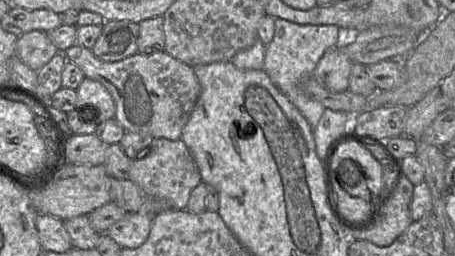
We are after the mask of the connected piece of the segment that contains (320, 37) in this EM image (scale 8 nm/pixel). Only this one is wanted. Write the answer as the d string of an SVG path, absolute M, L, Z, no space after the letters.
M275 18L275 33L274 33L274 37L273 37L273 40L272 40L272 41L271 41L271 42L270 42L270 43L269 43L269 44L267 44L267 45L266 45L266 48L265 48L265 58L264 58L264 70L265 70L265 72L266 72L266 73L267 73L267 74L268 74L268 76L269 76L269 77L270 77L270 78L271 78L271 80L272 80L272 82L273 82L273 83L274 83L274 84L275 84L275 85L276 85L276 86L277 86L277 87L278 87L278 89L279 89L279 90L280 90L280 91L281 91L281 92L282 92L282 93L283 93L283 94L284 94L284 95L285 95L285 96L286 96L286 97L287 97L287 98L288 98L288 99L289 99L289 100L290 100L290 102L291 102L291 103L293 103L293 104L294 104L294 105L295 105L295 106L296 106L296 107L297 107L297 109L298 109L298 110L299 110L299 111L300 111L300 112L301 112L301 114L302 114L302 115L303 115L303 116L304 116L304 117L305 117L305 119L306 119L306 120L307 120L307 121L308 121L308 123L309 123L309 124L310 124L310 125L311 125L311 126L312 126L312 128L313 128L313 129L314 129L314 128L315 128L315 127L316 127L316 126L317 126L317 124L318 124L318 122L319 122L319 120L320 120L320 118L321 118L321 117L322 117L322 115L323 115L323 113L324 113L324 111L325 111L325 109L327 109L327 110L328 110L328 111L329 111L329 112L341 112L341 111L334 111L334 110L331 110L331 109L328 109L328 108L325 108L325 107L324 107L324 106L323 106L323 105L322 105L322 104L321 104L321 103L320 103L320 102L318 102L318 101L316 101L316 100L313 100L313 99L311 99L311 98L309 98L309 97L308 97L308 96L307 96L307 95L306 95L306 94L305 94L305 93L304 93L304 91L303 91L303 90L302 90L302 80L303 80L303 79L306 79L306 78L308 78L308 77L313 77L313 72L314 72L314 70L315 70L315 68L316 68L316 66L317 66L317 64L318 64L318 63L319 63L319 61L320 61L320 60L321 60L321 58L322 58L322 57L323 57L323 55L324 55L324 54L325 54L325 53L326 53L326 52L327 52L327 51L328 51L328 50L330 50L330 49L332 49L332 48L334 48L334 47L336 47L336 46L339 46L339 45L340 45L340 44L341 44L341 43L342 43L342 42L347 42L347 41L348 41L348 40L349 40L349 38L351 38L351 36L352 36L352 33L351 33L351 30L347 30L347 29L341 29L341 28L339 28L339 27L338 27L338 26L336 26L336 25L332 25L332 24L329 24L329 25L311 25L311 24L297 24L297 23L294 23L294 22L290 22L290 21L288 21L288 20L285 20L285 19L282 19L282 18Z

